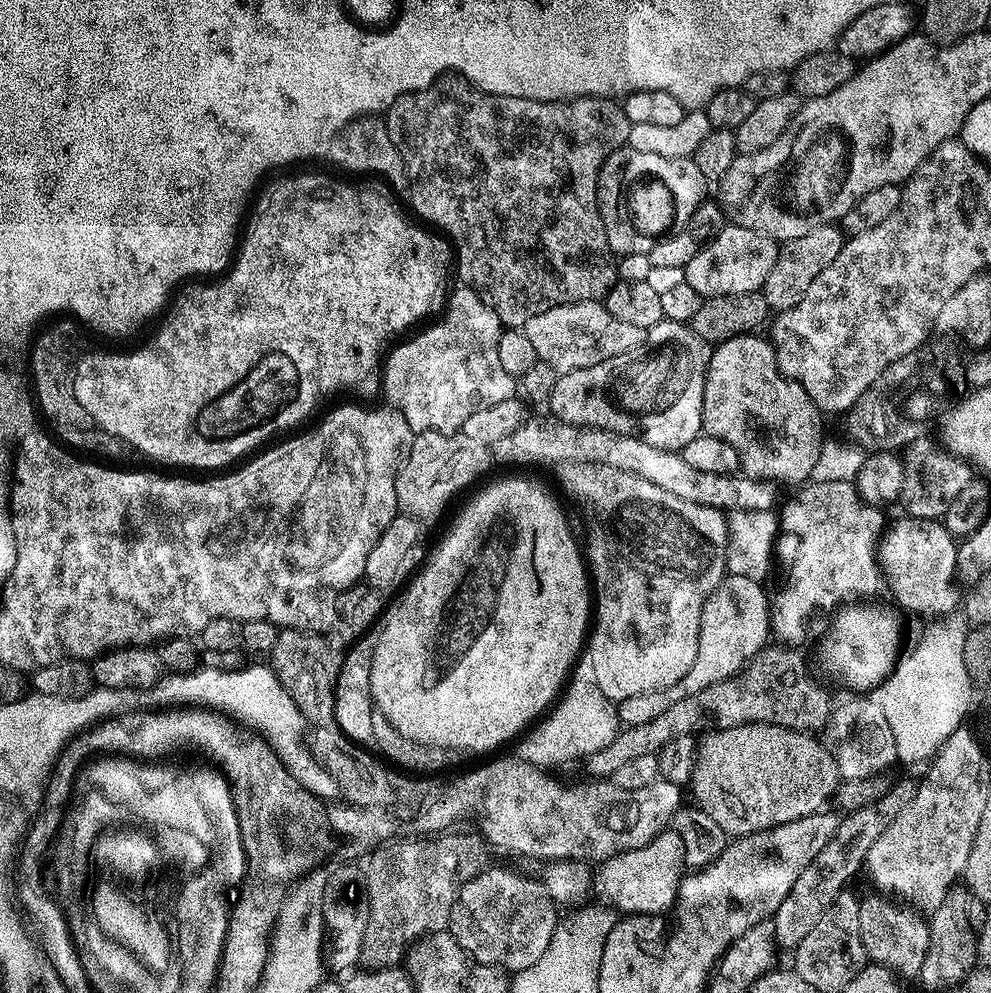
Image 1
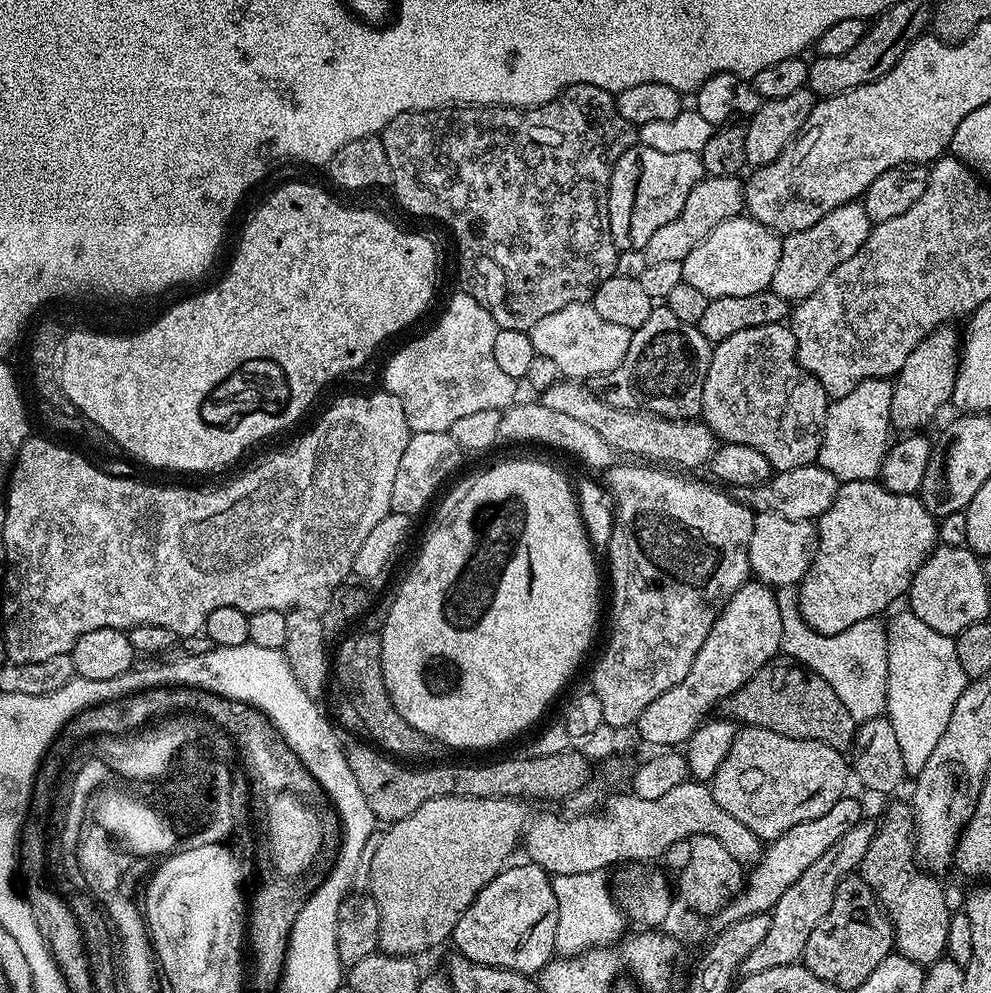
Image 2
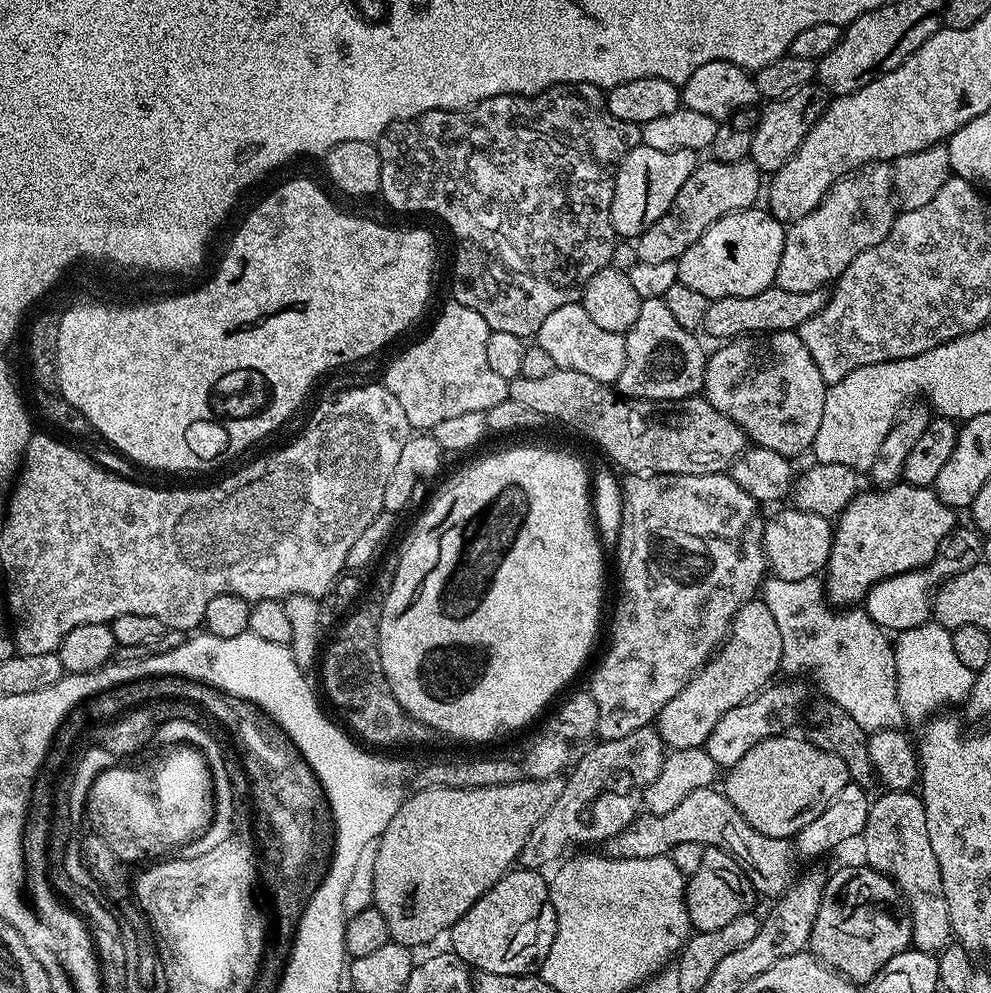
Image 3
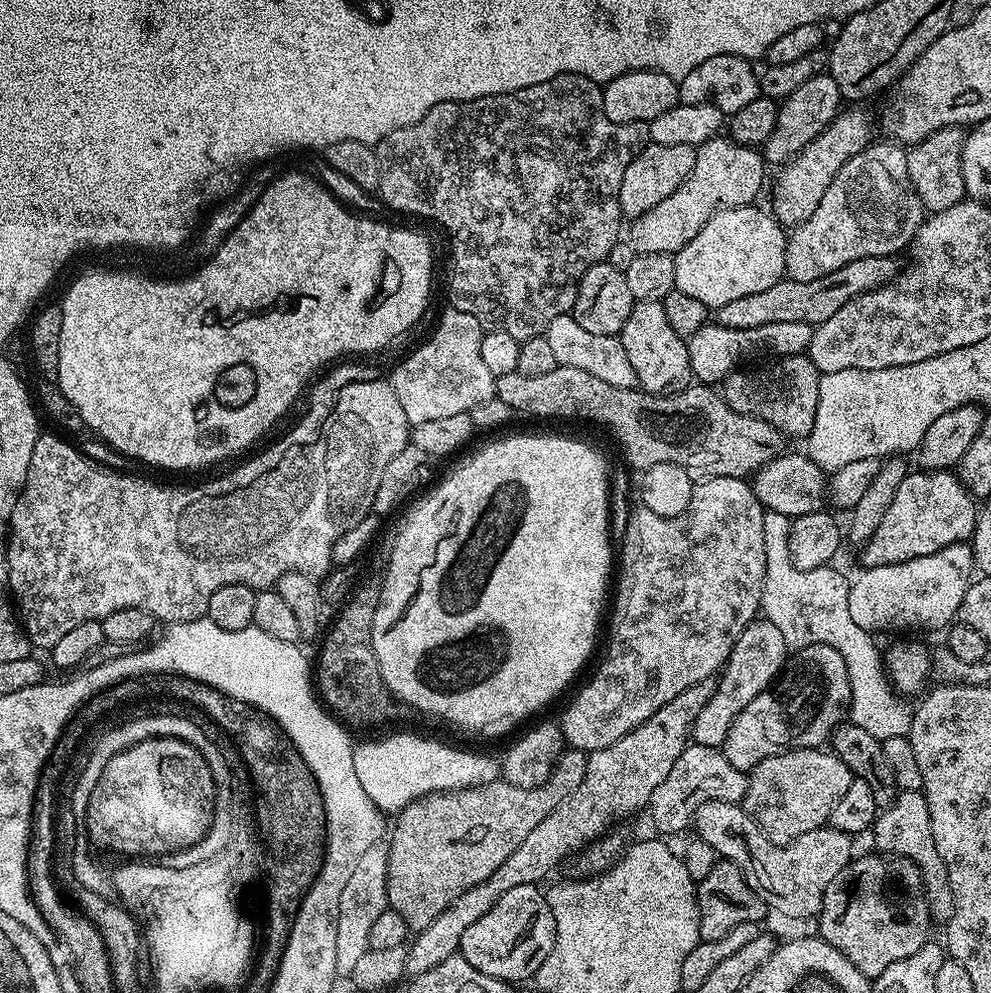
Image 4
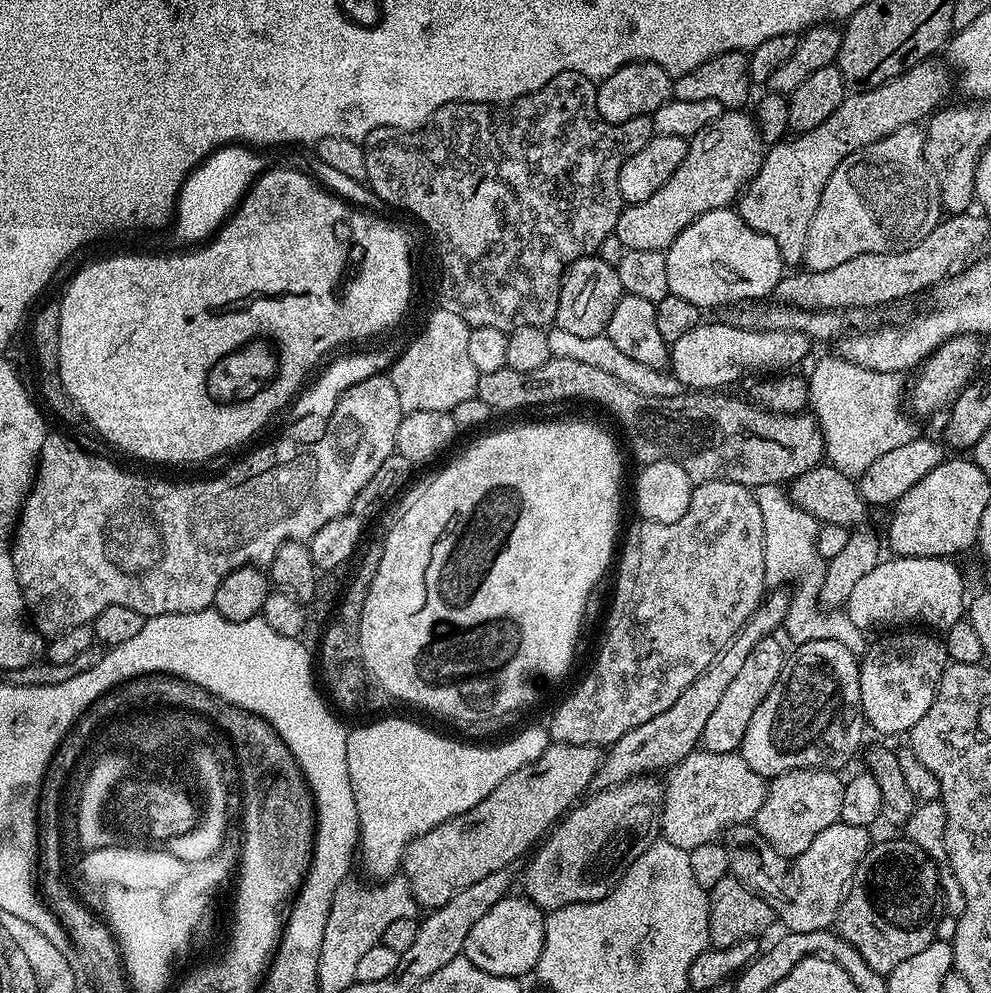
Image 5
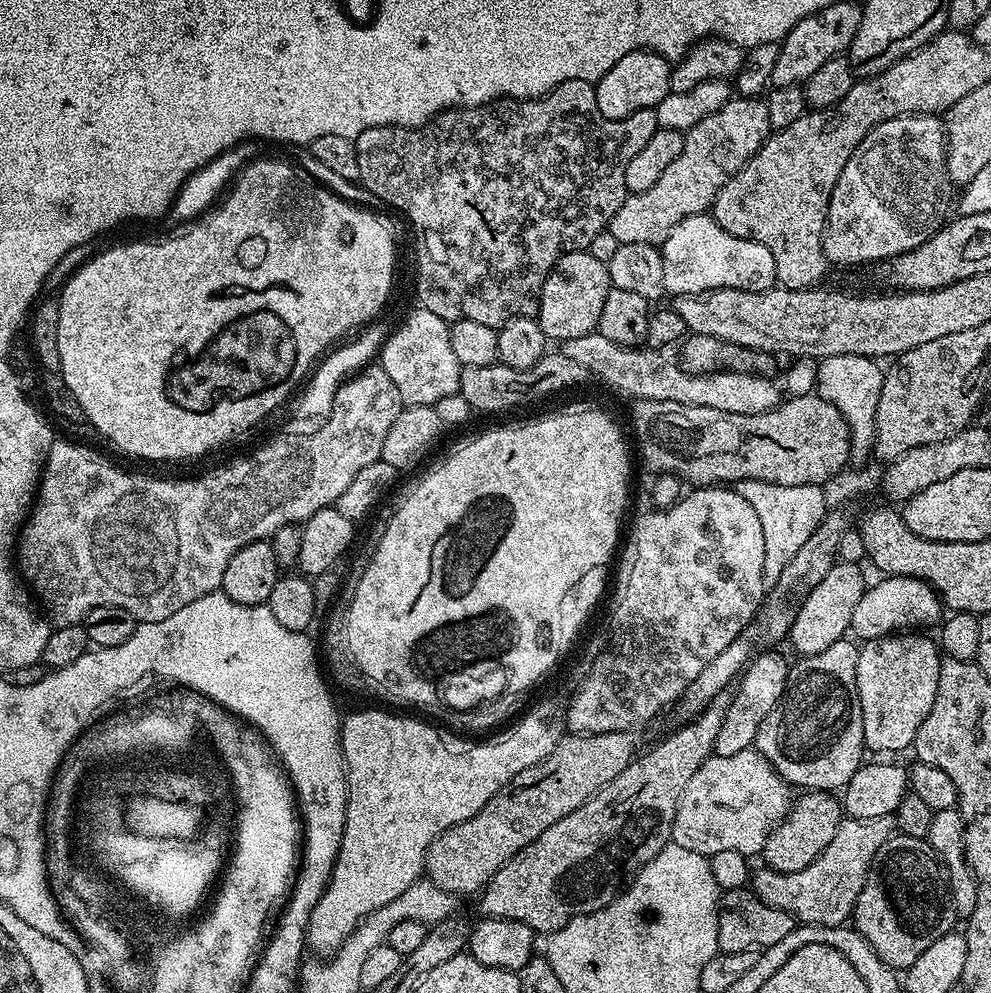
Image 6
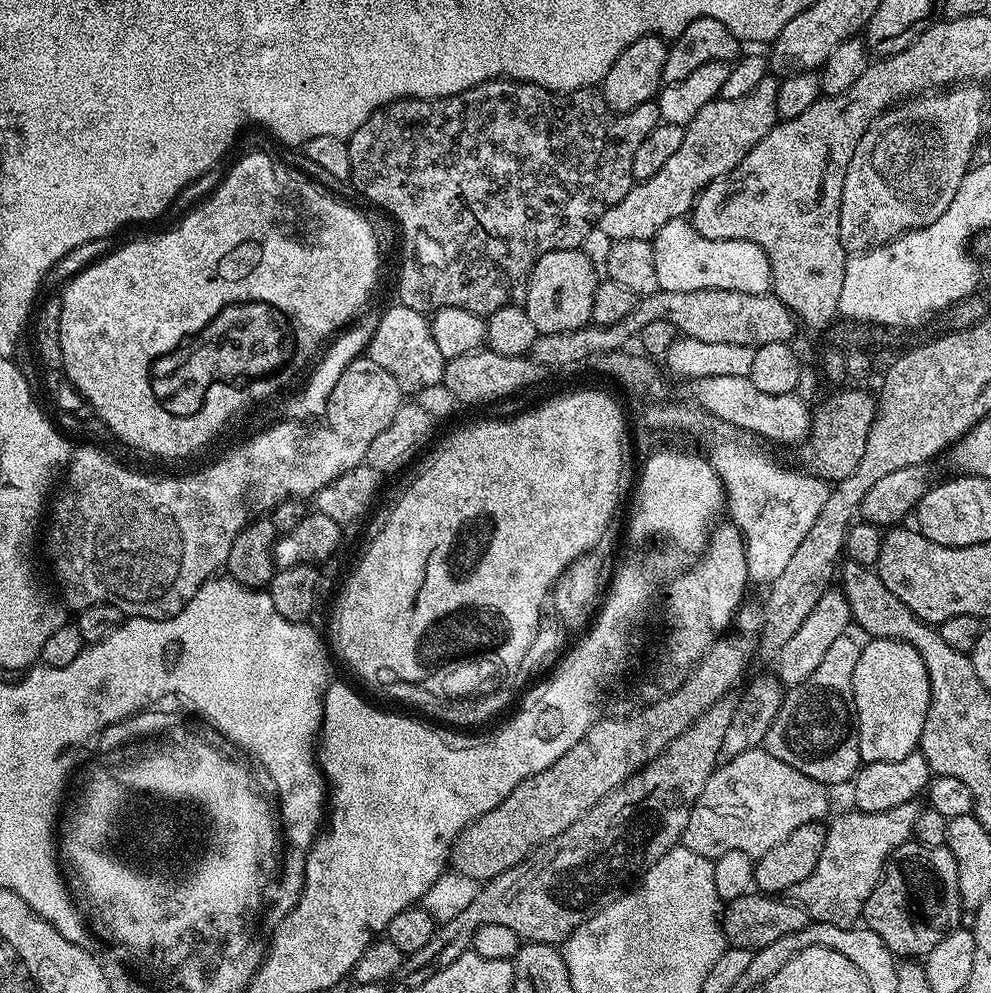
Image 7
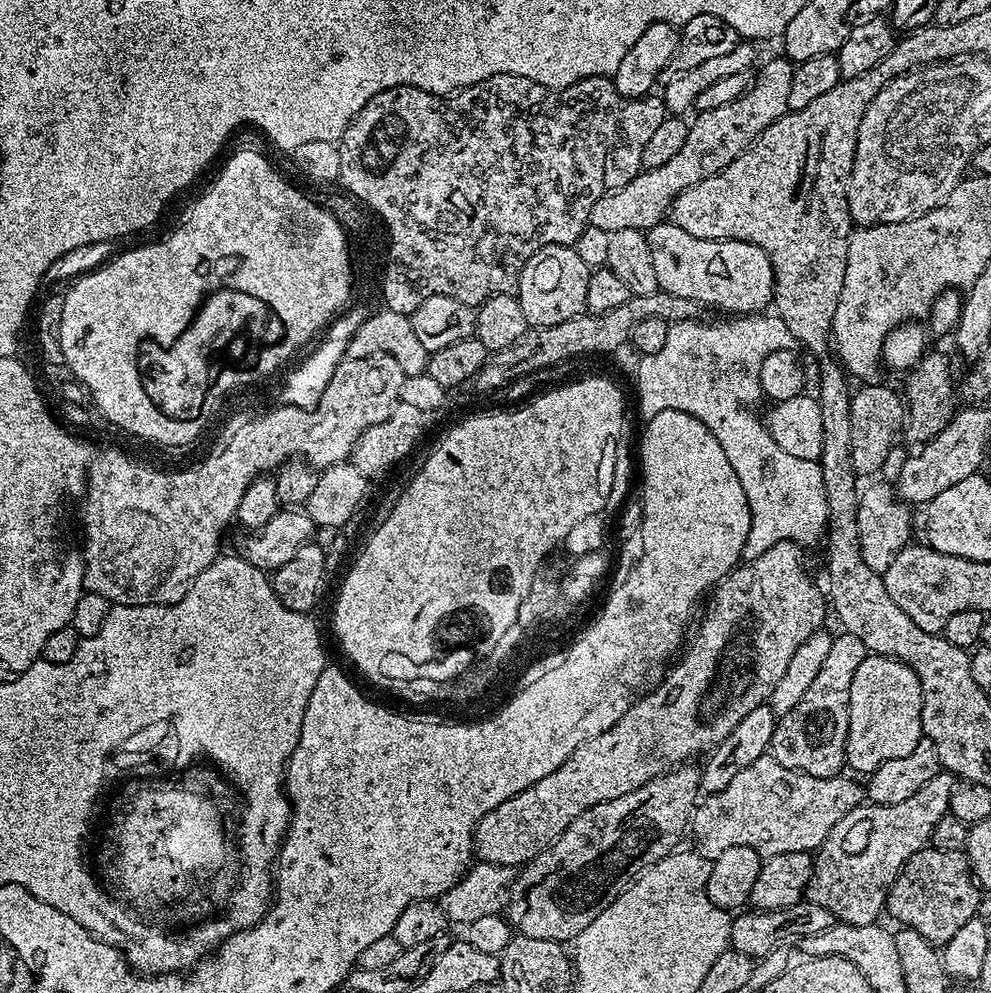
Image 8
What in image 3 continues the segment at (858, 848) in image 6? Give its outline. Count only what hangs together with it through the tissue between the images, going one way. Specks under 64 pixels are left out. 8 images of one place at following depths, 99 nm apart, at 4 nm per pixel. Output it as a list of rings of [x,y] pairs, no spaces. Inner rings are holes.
[[[715,787],[699,788],[694,790],[694,794],[686,794],[686,798],[682,798],[682,802],[678,802],[678,806],[670,810],[670,814],[641,815],[624,831],[607,841],[606,852],[607,855],[622,858],[654,858],[669,855],[672,848],[682,842],[698,842],[730,854],[751,878],[752,885],[761,897],[779,898],[794,883],[792,871],[796,868],[796,860],[798,861],[795,847],[788,840],[770,838],[754,830],[754,826],[750,826],[750,822],[746,822],[746,818],[742,818],[742,814],[734,810],[723,791]]]

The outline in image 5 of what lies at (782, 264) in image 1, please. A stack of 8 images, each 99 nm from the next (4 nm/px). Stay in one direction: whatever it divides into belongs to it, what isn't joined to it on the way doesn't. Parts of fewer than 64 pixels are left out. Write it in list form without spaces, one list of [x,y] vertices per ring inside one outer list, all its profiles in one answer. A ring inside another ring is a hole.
[[[915,124],[902,126],[894,130],[894,134],[850,153],[838,166],[838,170],[830,174],[822,190],[818,210],[810,222],[810,230],[806,234],[802,264],[807,271],[831,270],[842,262],[850,262],[850,258],[858,258],[858,254],[910,250],[918,246],[926,238],[926,234],[930,234],[934,226],[940,223],[940,187],[932,173],[932,167],[924,157],[924,133],[925,129]]]

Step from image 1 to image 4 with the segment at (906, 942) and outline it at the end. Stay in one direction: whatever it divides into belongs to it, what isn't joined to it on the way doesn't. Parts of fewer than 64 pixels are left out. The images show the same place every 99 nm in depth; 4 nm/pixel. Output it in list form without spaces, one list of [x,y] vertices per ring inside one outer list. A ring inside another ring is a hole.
[[[923,791],[900,792],[890,807],[877,815],[874,825],[876,844],[881,853],[889,856],[905,856],[918,866],[924,875],[924,894],[928,902],[928,911],[933,921],[947,922],[954,914],[954,890],[950,886],[950,878],[946,874],[946,862],[942,862],[942,854],[938,854],[938,846],[934,846],[934,834],[930,824],[930,806],[926,802]]]

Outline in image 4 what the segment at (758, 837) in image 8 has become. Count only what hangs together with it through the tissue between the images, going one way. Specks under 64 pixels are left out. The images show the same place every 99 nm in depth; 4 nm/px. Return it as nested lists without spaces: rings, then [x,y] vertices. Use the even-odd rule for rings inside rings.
[[[692,742],[684,748],[661,783],[652,792],[647,814],[652,815],[652,824],[660,832],[680,832],[693,823],[698,806],[711,800],[735,804],[743,801],[748,793],[748,776],[738,771],[724,757],[720,748],[711,748]]]

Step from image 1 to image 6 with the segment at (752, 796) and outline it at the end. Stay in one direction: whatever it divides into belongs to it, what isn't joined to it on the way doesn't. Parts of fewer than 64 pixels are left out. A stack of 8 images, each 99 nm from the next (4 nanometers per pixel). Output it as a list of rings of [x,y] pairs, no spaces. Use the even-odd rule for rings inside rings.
[[[808,790],[797,795],[787,816],[773,828],[764,843],[763,863],[786,874],[806,870],[806,866],[810,866],[810,862],[814,862],[814,858],[818,858],[818,854],[822,854],[826,846],[830,846],[834,834],[838,834],[841,819],[842,804],[833,793]]]

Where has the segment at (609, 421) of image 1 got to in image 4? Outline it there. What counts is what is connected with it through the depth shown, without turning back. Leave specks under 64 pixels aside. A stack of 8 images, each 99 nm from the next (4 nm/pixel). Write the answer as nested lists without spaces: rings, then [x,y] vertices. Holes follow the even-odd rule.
[[[635,301],[630,318],[626,318],[626,326],[622,326],[619,337],[626,350],[626,358],[630,358],[630,366],[634,366],[636,383],[643,391],[653,396],[666,396],[670,392],[681,392],[693,383],[685,337],[674,334],[661,301]]]

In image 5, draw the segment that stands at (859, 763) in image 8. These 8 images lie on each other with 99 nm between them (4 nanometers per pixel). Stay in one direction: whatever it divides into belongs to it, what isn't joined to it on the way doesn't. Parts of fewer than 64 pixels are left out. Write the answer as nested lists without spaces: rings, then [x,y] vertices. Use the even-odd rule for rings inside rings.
[[[896,630],[893,636],[884,636],[867,645],[860,660],[860,705],[869,729],[884,736],[896,736],[899,732],[911,733],[912,727],[930,710],[946,665],[949,663],[948,650],[943,639],[927,636],[924,630]]]

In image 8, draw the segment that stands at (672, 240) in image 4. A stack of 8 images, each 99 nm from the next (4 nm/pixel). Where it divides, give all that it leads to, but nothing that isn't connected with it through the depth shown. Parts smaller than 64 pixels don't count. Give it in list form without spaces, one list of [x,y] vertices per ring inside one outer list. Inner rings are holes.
[[[768,60],[759,65],[752,85],[734,102],[715,110],[699,113],[688,126],[686,142],[663,166],[644,168],[626,186],[607,192],[590,210],[589,224],[598,230],[638,230],[644,232],[656,224],[665,223],[672,211],[672,203],[690,186],[718,174],[734,158],[738,158],[778,118],[785,116],[790,102],[790,78],[794,67],[791,60]]]

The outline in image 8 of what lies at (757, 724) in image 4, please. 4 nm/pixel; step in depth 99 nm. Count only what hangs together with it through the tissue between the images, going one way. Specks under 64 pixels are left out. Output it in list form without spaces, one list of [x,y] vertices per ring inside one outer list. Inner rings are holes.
[[[841,631],[833,635],[826,662],[822,662],[822,670],[818,670],[818,678],[814,678],[810,690],[802,694],[802,702],[776,721],[770,749],[772,759],[784,768],[818,778],[841,775],[846,764],[844,751],[848,737],[850,682],[854,682],[854,670],[862,666],[868,655],[868,649],[862,646],[859,638],[854,638],[854,634]]]

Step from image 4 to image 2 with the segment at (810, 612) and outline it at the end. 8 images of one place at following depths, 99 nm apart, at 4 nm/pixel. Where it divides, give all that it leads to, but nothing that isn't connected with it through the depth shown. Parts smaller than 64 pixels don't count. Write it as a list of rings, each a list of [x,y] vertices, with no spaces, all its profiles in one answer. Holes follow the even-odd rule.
[[[795,587],[775,589],[778,614],[782,614],[782,642],[780,652],[795,662],[818,674],[842,698],[842,706],[858,722],[885,715],[887,706],[887,632],[880,618],[863,620],[850,630],[838,634],[822,634],[811,628],[800,613],[800,601]]]

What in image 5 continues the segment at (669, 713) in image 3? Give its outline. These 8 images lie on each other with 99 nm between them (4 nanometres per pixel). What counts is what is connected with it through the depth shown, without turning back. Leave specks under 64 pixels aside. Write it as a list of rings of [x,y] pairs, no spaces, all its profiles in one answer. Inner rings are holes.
[[[776,638],[764,639],[751,650],[743,663],[742,670],[734,677],[734,682],[723,692],[723,697],[719,699],[718,708],[711,712],[710,718],[706,721],[705,729],[702,730],[699,743],[703,751],[713,752],[714,754],[726,754],[727,752],[736,752],[739,749],[742,738],[746,734],[746,726],[750,726],[750,718],[754,718],[754,710],[762,706],[762,698],[770,694],[770,690],[778,682],[778,678],[784,669],[786,651],[782,645],[776,641]]]

